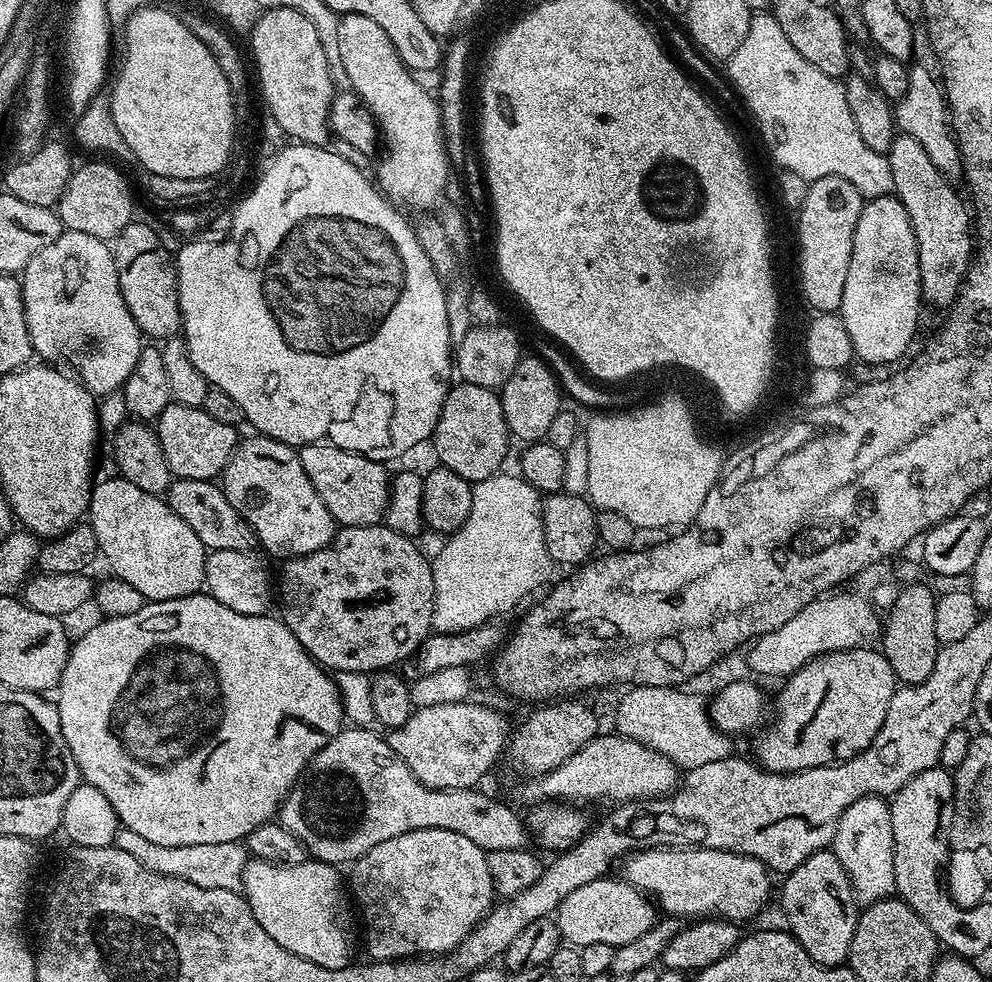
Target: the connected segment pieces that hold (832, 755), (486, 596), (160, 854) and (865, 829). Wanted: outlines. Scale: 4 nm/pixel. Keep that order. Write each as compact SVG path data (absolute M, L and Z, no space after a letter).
M865 646L847 648L844 652L828 652L806 662L806 666L787 677L783 681L784 689L776 700L776 713L773 716L771 713L770 723L755 737L755 763L767 772L801 772L827 764L843 764L864 752L878 730L882 730L882 722L886 722L886 710L890 710L890 698L894 698L898 687L894 670L890 670L890 662L884 657L883 651L876 649L875 652L874 649Z
M501 470L496 475L486 478L485 480L477 480L472 484L472 501L470 502L470 518L466 518L466 522L458 529L457 532L451 533L447 537L448 540L440 548L440 553L434 556L432 560L432 573L434 574L434 618L432 619L432 627L436 632L465 632L471 628L477 628L483 624L495 621L500 618L503 612L508 612L511 608L516 608L539 584L547 585L548 571L554 568L554 561L548 557L546 550L546 538L544 537L544 517L542 515L542 496L535 488L526 483L523 476L513 474L507 476L507 471Z
M123 826L116 829L114 846L138 858L138 862L146 866L146 870L154 870L154 874L182 878L186 882L194 882L194 886L206 886L206 890L240 892L244 883L244 868L250 859L247 847L240 842L210 842L206 846L158 846L158 842L150 842L142 838L142 834L134 834L134 830Z
M882 796L858 798L846 806L846 814L838 822L830 850L842 862L850 878L857 905L867 906L889 899L895 893L894 882L894 830L890 826L889 801Z

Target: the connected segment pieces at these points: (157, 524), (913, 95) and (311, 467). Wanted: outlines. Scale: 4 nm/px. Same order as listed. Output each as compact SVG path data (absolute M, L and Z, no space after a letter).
M113 476L97 481L89 493L86 513L88 523L94 530L99 544L99 553L105 558L117 579L130 583L134 590L144 596L145 601L168 601L174 598L197 595L204 586L207 548L198 539L189 525L174 513L167 501L139 489L128 479Z
M913 63L908 70L908 81L906 82L906 94L902 94L902 98L895 101L894 111L896 113L896 126L903 135L916 139L926 154L930 157L930 162L934 162L934 166L938 166L938 170L942 170L945 174L959 173L962 165L960 162L960 147L956 144L956 137L950 127L950 113L948 110L948 102L944 98L944 89L941 81L928 68Z
M331 442L301 444L298 448L302 470L310 478L318 498L330 510L337 525L356 528L360 524L378 524L383 521L388 505L390 472L379 460L372 460L360 452L351 452Z

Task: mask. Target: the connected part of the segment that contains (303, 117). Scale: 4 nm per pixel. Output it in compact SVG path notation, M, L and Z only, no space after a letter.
M270 8L258 16L250 33L251 40L256 72L260 75L260 92L268 103L267 111L293 141L317 146L327 145L330 140L332 97L338 89L332 85L326 50L322 50L322 42L318 38L318 30L314 30L314 22L310 22L310 18L293 8Z

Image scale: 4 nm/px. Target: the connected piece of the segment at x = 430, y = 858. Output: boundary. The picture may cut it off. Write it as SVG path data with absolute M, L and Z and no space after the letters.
M427 828L398 834L398 838L389 838L366 850L366 854L351 865L350 871L350 896L362 921L362 944L368 947L372 955L369 957L376 962L445 955L456 949L484 921L494 903L488 853L474 846L474 842L463 834L454 834L454 830Z

